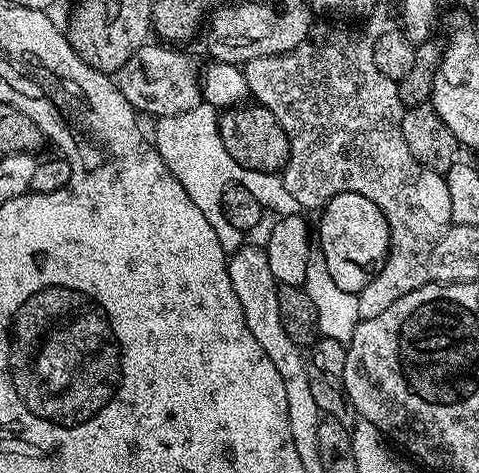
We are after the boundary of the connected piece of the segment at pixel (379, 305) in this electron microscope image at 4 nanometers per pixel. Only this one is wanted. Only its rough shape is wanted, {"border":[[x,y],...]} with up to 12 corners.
{"border":[[315,24],[253,57],[298,206],[338,193],[388,219],[361,319],[427,285],[450,230],[445,176],[404,143],[373,40]]}

